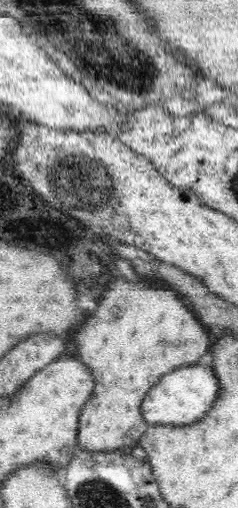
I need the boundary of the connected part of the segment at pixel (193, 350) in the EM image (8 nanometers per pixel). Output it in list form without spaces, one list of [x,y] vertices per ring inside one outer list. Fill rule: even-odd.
[[[142,277],[136,281],[110,281],[110,289],[102,299],[96,317],[88,317],[76,331],[78,357],[89,367],[95,382],[90,400],[81,409],[77,447],[84,451],[116,451],[138,442],[150,426],[142,415],[142,401],[164,375],[182,366],[197,364],[200,357],[210,351],[206,329],[164,281]]]

